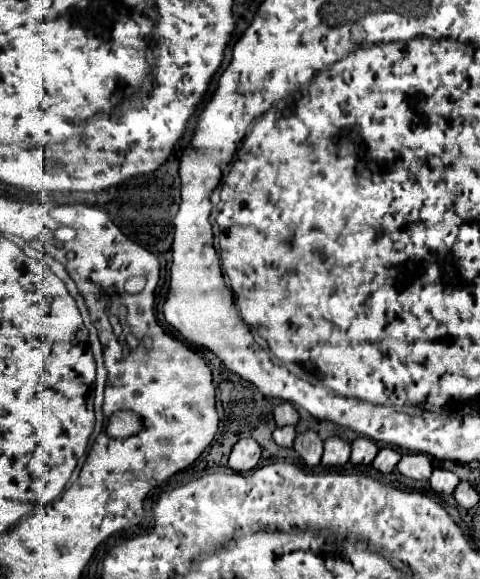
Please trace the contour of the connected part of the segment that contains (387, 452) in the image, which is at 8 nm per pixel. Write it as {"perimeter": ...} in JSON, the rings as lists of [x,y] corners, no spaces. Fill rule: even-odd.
{"perimeter":[[[382,447],[378,451],[378,455],[376,455],[376,459],[372,461],[372,467],[378,469],[378,471],[382,471],[382,473],[390,473],[398,465],[400,457],[402,457],[400,451],[396,451],[392,447]]]}

